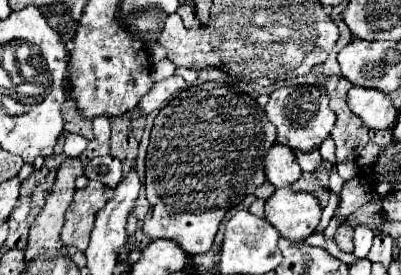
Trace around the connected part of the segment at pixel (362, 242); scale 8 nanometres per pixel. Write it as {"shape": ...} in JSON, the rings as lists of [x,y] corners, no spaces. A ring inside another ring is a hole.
{"shape":[[[355,225],[355,235],[353,235],[353,243],[355,243],[355,257],[367,257],[371,245],[373,245],[373,237],[377,235],[375,229],[371,229],[369,225]]]}

